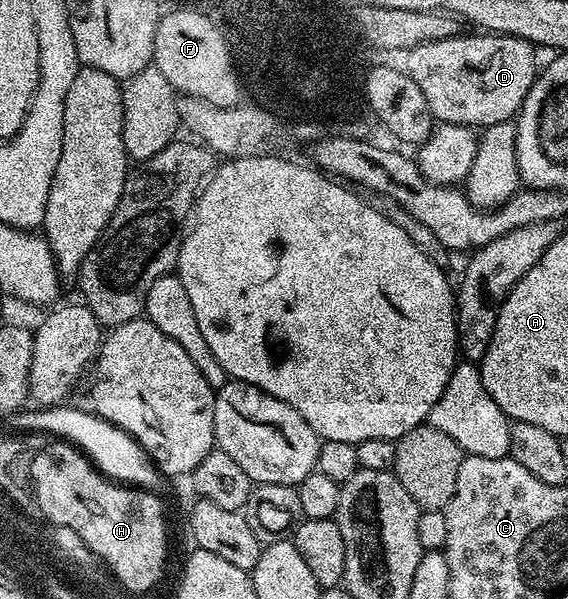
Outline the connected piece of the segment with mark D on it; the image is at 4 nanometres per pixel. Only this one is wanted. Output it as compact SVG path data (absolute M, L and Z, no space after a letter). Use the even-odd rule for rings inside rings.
M454 34L408 49L409 76L423 90L434 121L468 124L484 130L492 124L513 120L520 112L539 75L538 49L518 36Z

